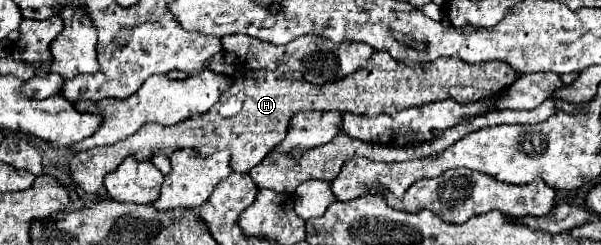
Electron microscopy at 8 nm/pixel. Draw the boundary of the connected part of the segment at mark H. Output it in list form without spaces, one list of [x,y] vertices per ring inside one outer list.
[[[375,51],[371,55],[369,71],[355,71],[353,75],[349,75],[349,79],[339,79],[337,83],[327,83],[323,87],[303,81],[301,75],[289,71],[287,67],[277,67],[275,71],[239,69],[233,75],[235,87],[231,91],[243,91],[245,101],[243,109],[235,117],[221,117],[213,109],[205,115],[197,115],[173,127],[149,123],[129,139],[123,139],[115,145],[81,151],[71,159],[71,185],[81,187],[83,191],[99,193],[105,187],[105,175],[115,171],[125,157],[135,157],[137,161],[151,161],[153,155],[171,157],[179,149],[191,149],[203,159],[217,151],[229,151],[229,167],[237,173],[247,173],[249,169],[259,165],[275,145],[285,139],[289,119],[297,111],[339,111],[375,117],[381,113],[395,115],[401,109],[419,107],[443,99],[471,103],[491,97],[493,93],[513,85],[517,81],[517,75],[519,73],[515,73],[507,63],[501,61],[471,65],[457,57],[439,57],[435,61],[421,63],[421,67],[405,67],[405,63],[397,63],[387,51]]]

